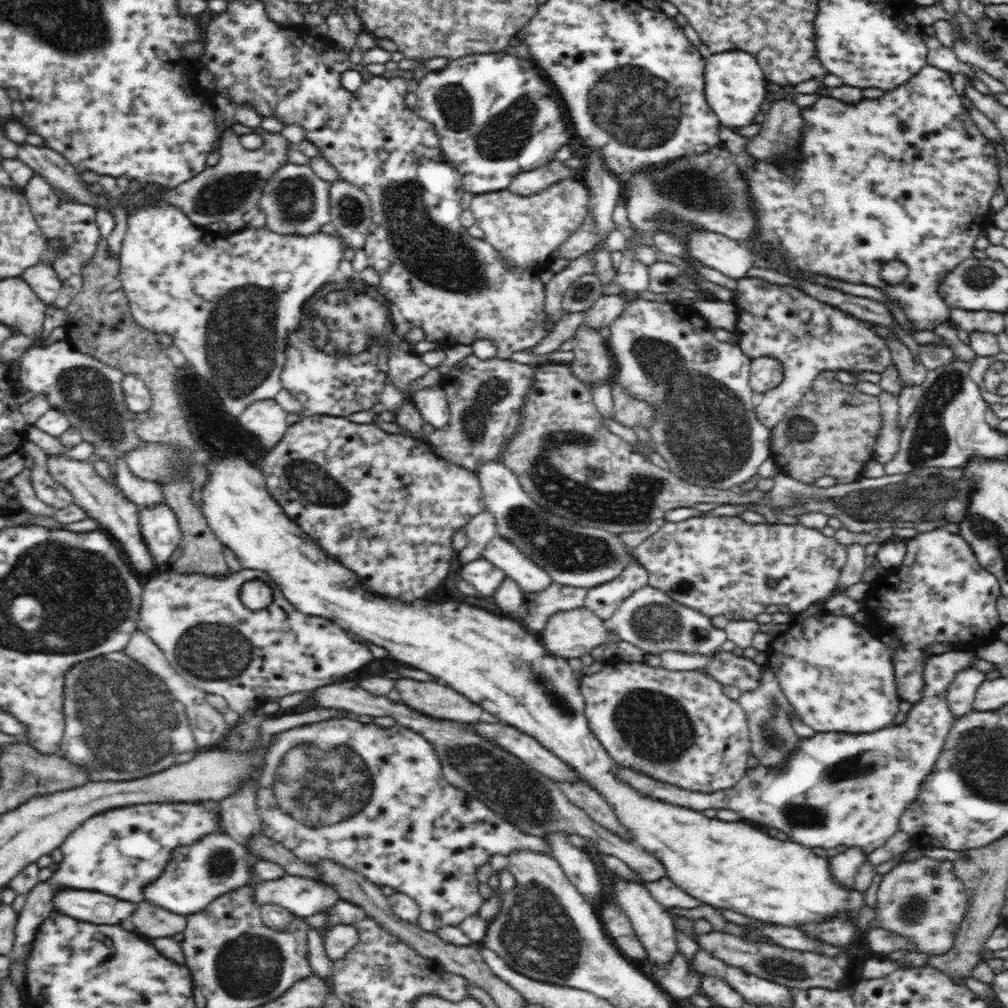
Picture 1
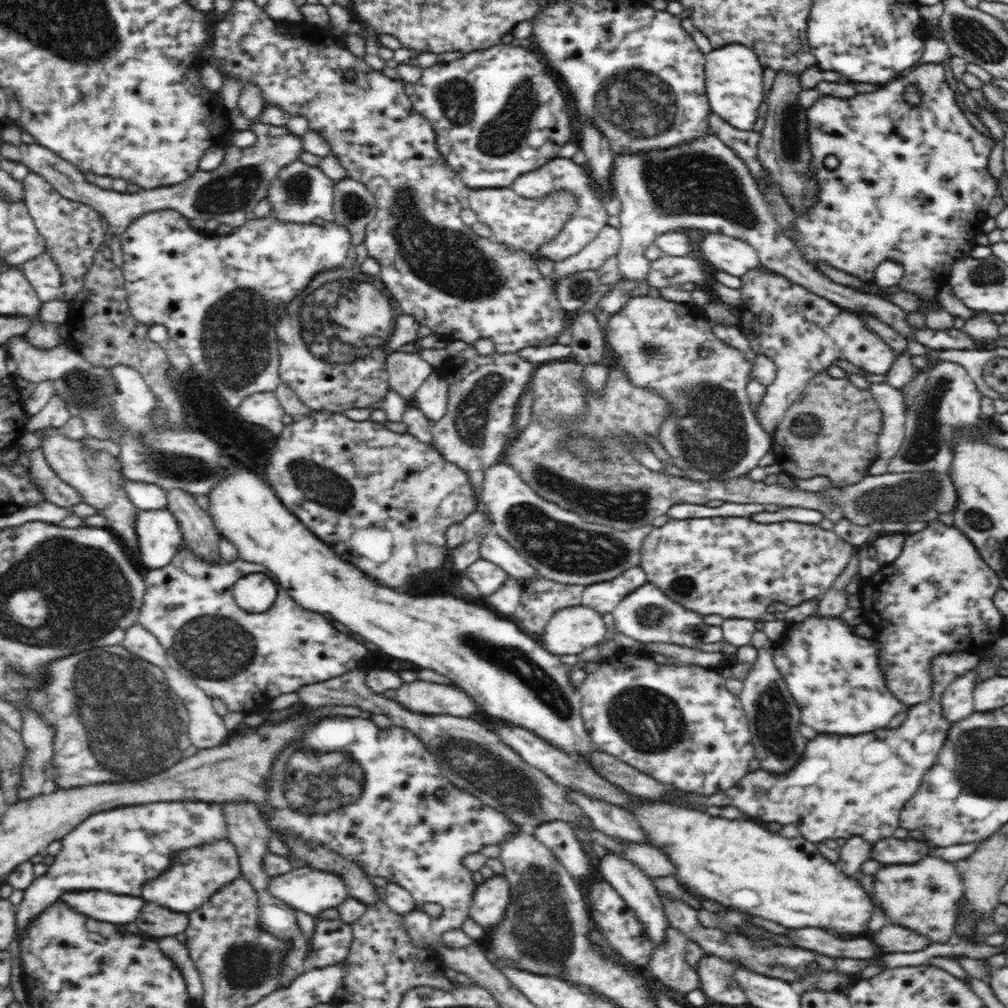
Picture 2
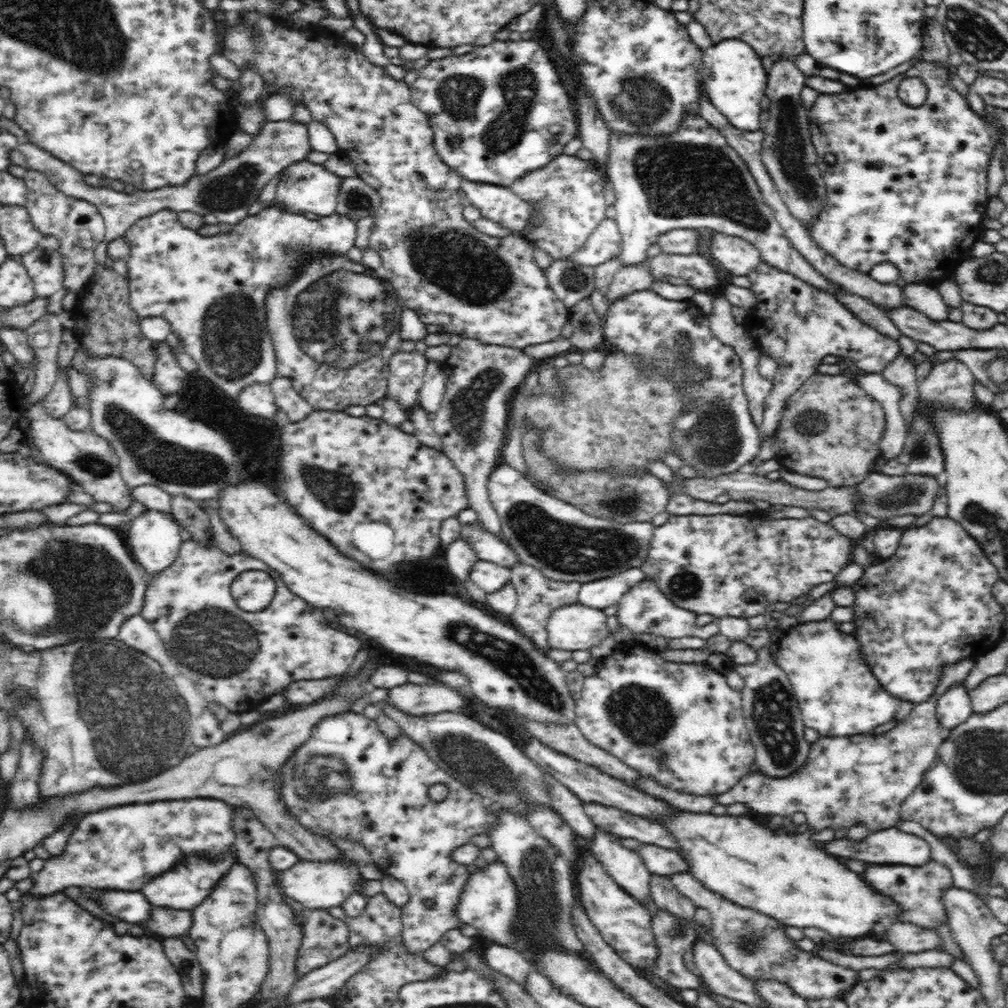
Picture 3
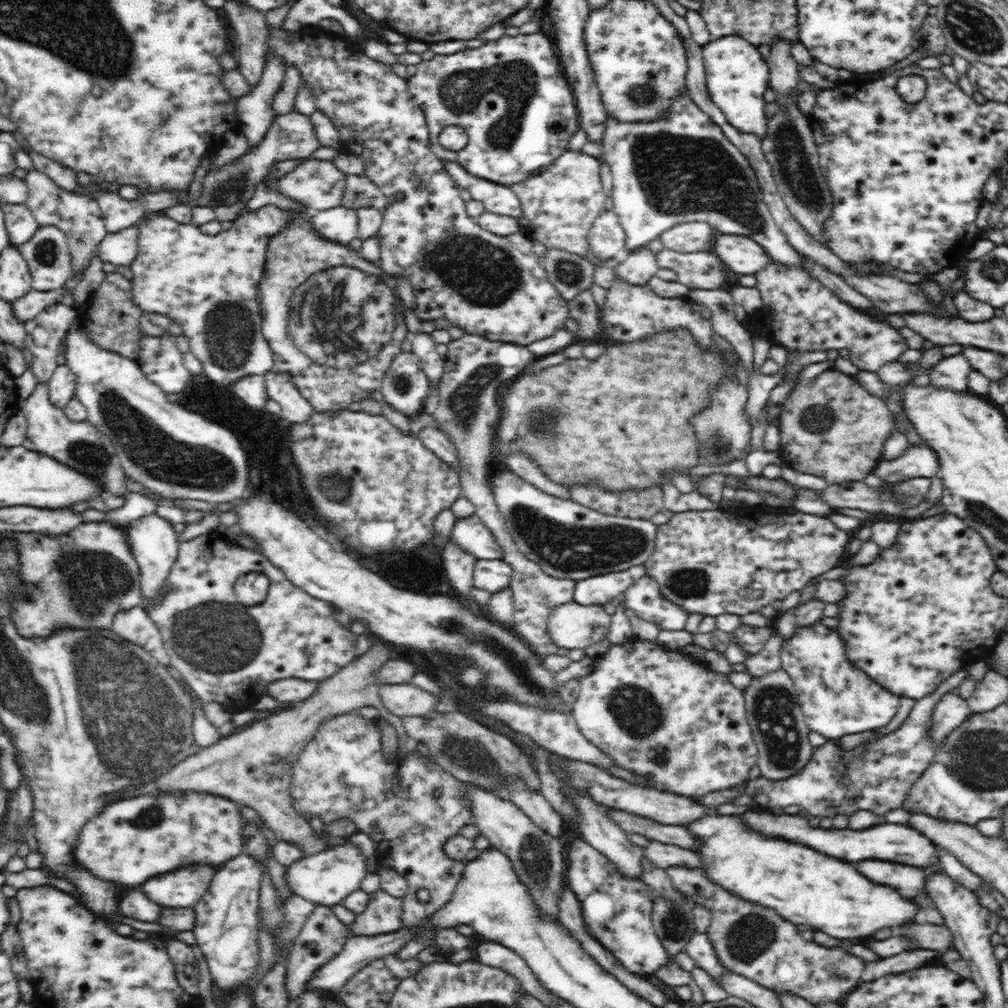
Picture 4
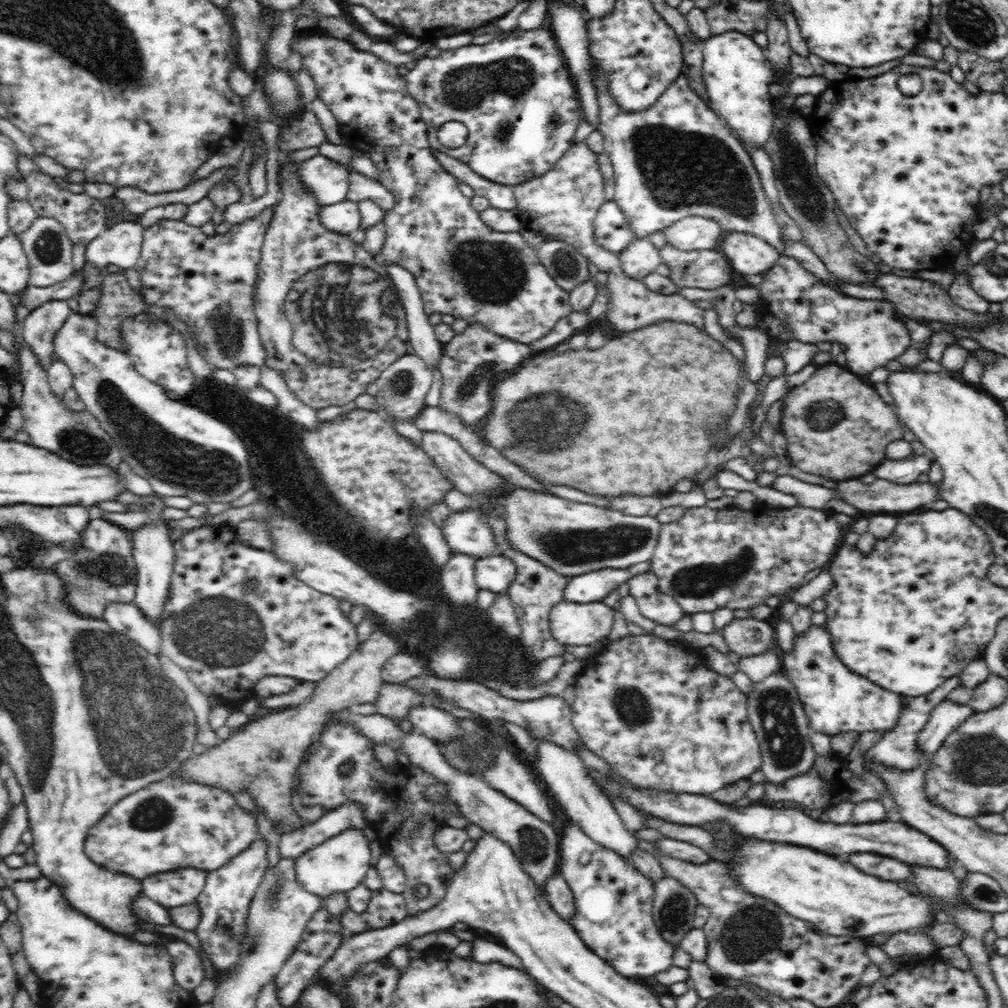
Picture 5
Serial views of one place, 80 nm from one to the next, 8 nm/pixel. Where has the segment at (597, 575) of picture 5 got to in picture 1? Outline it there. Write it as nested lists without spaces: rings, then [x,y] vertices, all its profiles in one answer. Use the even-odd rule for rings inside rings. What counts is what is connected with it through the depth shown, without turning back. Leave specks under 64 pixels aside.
[[[637,560],[632,561],[632,564],[622,570],[621,575],[614,580],[590,587],[587,590],[584,607],[608,623],[625,598],[631,596],[636,590],[647,586],[648,580],[648,572]]]

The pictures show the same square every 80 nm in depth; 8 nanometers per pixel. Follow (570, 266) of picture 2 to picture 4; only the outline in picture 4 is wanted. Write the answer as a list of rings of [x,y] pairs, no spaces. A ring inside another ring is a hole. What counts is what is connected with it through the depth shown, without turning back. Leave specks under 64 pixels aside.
[[[614,210],[605,211],[594,221],[589,232],[589,252],[593,258],[608,260],[625,248],[626,233]]]

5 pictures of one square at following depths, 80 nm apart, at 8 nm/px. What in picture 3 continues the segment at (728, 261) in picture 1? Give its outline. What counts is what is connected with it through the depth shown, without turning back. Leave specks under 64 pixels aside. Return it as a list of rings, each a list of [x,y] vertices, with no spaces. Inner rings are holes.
[[[722,233],[710,238],[710,256],[736,276],[747,275],[762,262],[759,250],[751,242]]]

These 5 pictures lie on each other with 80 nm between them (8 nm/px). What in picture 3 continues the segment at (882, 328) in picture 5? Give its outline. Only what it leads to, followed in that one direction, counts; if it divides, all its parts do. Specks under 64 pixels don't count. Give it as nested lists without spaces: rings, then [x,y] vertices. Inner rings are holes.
[[[762,261],[747,274],[750,279],[749,289],[756,295],[756,304],[747,310],[744,327],[760,353],[772,357],[778,365],[777,373],[772,381],[772,388],[764,401],[762,426],[759,428],[763,436],[772,436],[778,430],[783,412],[792,398],[792,394],[800,388],[822,364],[824,356],[850,358],[852,362],[866,373],[881,373],[900,352],[898,341],[880,334],[875,328],[864,324],[850,309],[844,306],[836,296],[810,286],[807,282],[782,272]]]

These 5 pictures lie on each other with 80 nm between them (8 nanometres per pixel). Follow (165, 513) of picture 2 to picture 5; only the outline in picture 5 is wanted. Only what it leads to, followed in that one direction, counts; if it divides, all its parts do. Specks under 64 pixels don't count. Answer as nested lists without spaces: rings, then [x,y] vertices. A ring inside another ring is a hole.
[[[158,520],[132,531],[130,535],[133,543],[133,558],[137,567],[135,600],[132,604],[140,608],[145,617],[158,626],[162,618],[160,614],[164,612],[164,606],[168,602],[176,562],[174,543],[170,540],[169,531],[168,526]]]

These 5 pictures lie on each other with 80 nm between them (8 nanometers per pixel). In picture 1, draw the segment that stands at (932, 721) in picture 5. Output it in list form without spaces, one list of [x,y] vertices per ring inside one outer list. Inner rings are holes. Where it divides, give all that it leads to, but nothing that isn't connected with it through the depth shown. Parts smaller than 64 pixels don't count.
[[[972,666],[961,671],[956,674],[946,694],[948,707],[954,714],[954,718],[964,716],[973,709],[976,692],[980,684],[986,681],[986,676]]]

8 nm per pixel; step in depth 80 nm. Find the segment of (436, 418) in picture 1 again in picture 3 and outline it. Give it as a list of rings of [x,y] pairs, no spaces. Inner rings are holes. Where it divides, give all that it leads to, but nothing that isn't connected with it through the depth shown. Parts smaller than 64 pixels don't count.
[[[428,360],[423,379],[423,385],[419,390],[418,408],[434,414],[434,412],[438,412],[438,408],[442,404],[442,396],[446,392],[446,373],[443,365]]]

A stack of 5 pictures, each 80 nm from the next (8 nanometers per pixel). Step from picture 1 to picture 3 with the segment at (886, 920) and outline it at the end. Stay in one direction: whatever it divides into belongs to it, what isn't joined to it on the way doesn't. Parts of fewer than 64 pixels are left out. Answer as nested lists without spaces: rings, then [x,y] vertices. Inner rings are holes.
[[[930,859],[920,866],[869,864],[865,870],[866,880],[872,882],[870,886],[886,896],[896,898],[902,916],[900,922],[912,922],[920,928],[938,928],[940,924],[947,924],[946,909],[942,903],[942,894],[946,888],[954,886],[954,877],[948,867]]]

